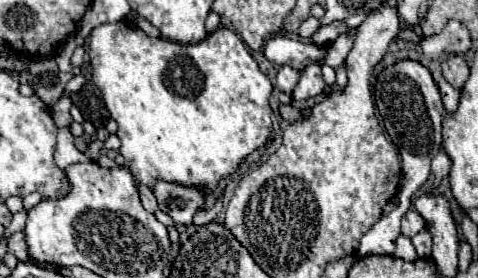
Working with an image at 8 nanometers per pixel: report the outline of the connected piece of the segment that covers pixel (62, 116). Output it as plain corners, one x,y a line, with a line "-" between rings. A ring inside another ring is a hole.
60,98
58,100
58,104
52,108
52,114
54,114
54,120
56,120
56,126
58,128
68,128
70,124
70,112
68,112
68,108
70,108
70,100
68,98

